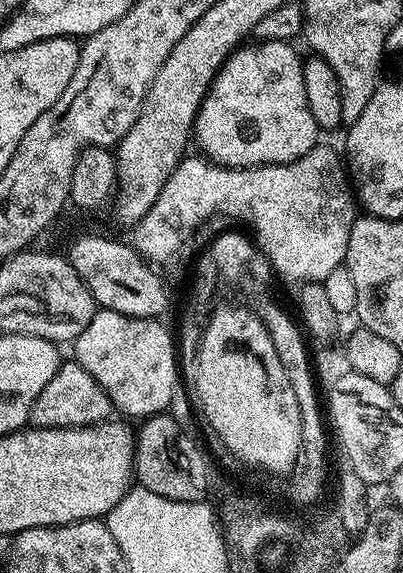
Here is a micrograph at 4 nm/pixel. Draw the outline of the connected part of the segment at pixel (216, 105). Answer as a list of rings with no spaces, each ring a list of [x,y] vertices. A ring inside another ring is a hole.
[[[263,40],[253,41],[253,46],[249,44],[241,45],[229,54],[223,66],[216,71],[216,79],[212,81],[212,86],[208,89],[208,95],[202,100],[200,110],[196,114],[196,124],[194,127],[194,142],[200,145],[199,153],[207,158],[209,162],[215,162],[217,166],[230,166],[234,170],[247,170],[249,166],[281,166],[287,162],[298,160],[306,156],[318,144],[318,127],[314,124],[314,116],[310,116],[310,104],[306,104],[306,84],[302,80],[304,63],[301,55],[296,55],[295,45],[286,42],[265,42]]]

